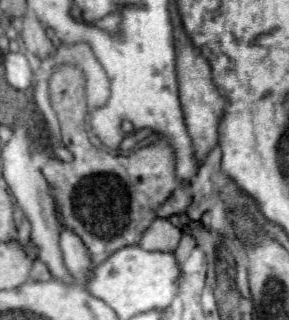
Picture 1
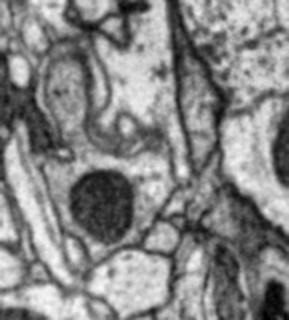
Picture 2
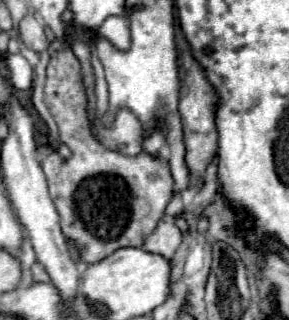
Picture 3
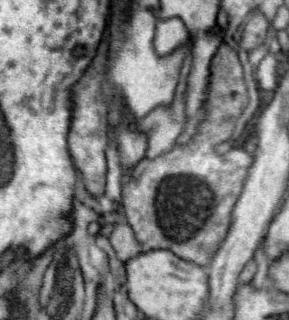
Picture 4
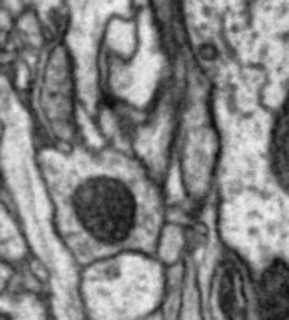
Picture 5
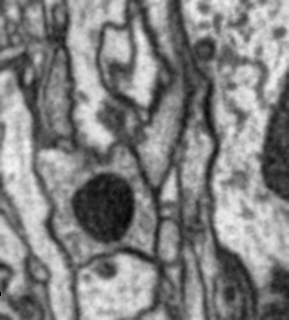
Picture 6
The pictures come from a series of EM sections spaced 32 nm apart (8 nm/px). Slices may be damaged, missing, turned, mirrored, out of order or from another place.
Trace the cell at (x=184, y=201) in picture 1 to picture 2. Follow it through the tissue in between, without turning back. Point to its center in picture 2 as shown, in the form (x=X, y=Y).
(x=177, y=206)

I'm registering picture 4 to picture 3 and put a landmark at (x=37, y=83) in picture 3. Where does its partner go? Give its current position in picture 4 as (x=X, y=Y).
(x=252, y=83)

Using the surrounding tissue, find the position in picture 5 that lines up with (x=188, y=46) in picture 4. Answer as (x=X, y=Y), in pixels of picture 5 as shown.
(x=101, y=45)

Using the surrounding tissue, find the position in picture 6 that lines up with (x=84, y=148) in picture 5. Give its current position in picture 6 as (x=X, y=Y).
(x=89, y=143)

